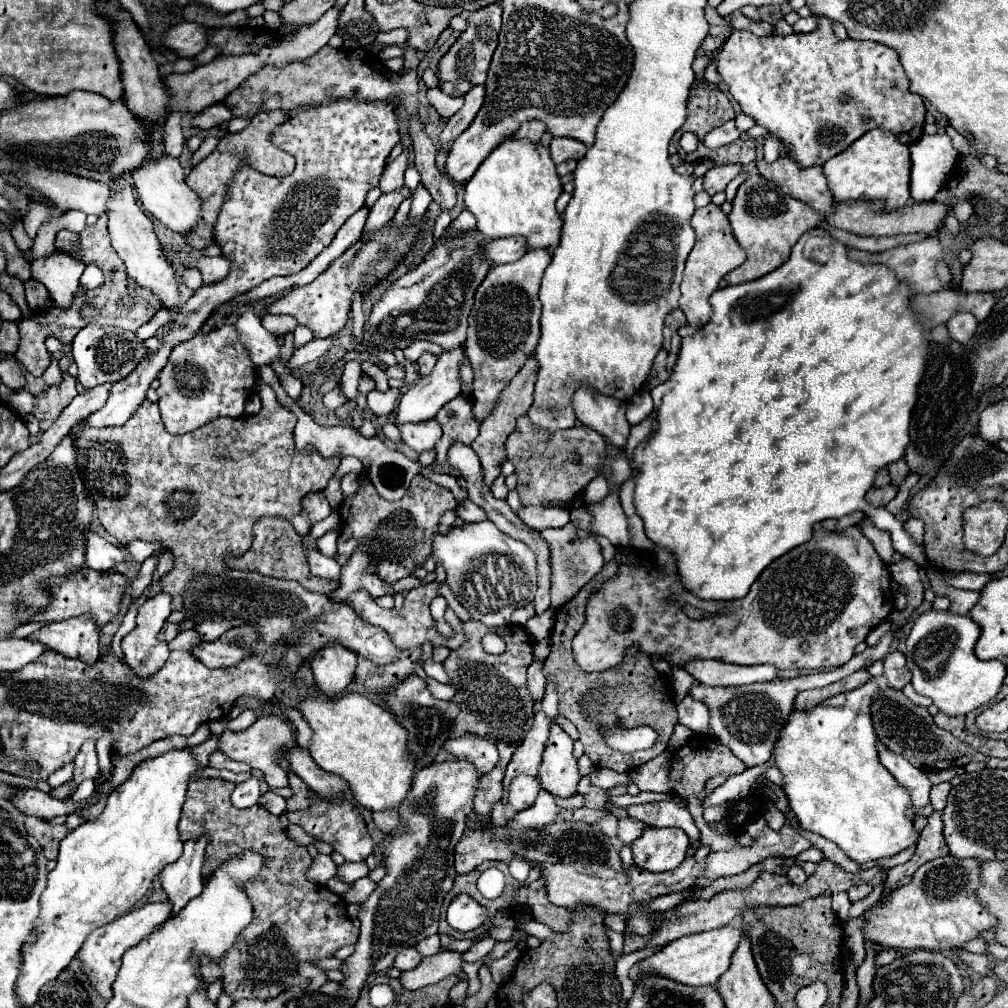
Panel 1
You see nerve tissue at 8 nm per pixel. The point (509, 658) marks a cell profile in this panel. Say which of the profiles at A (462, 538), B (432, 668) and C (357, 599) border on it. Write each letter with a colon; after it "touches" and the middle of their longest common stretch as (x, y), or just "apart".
A: touches (489, 625)
B: touches (446, 672)
C: touches (464, 637)

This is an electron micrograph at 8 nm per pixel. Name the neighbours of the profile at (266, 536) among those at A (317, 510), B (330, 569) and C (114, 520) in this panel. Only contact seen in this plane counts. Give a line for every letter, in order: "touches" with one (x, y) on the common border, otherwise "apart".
A: apart
B: touches (316, 575)
C: touches (252, 536)

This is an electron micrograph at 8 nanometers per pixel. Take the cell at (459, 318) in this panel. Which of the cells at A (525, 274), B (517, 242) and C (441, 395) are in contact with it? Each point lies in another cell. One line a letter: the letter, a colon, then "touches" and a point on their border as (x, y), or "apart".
A: touches (473, 304)
B: touches (485, 253)
C: touches (453, 348)

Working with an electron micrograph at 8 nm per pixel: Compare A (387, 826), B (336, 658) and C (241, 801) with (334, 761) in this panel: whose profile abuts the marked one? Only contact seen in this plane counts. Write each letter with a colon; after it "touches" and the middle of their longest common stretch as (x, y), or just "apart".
A: touches (384, 809)
B: touches (336, 695)
C: apart

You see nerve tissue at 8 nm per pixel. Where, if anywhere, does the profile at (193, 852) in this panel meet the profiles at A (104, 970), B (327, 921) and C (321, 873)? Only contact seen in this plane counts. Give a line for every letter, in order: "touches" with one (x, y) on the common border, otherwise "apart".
A: touches (170, 906)
B: touches (204, 851)
C: apart

